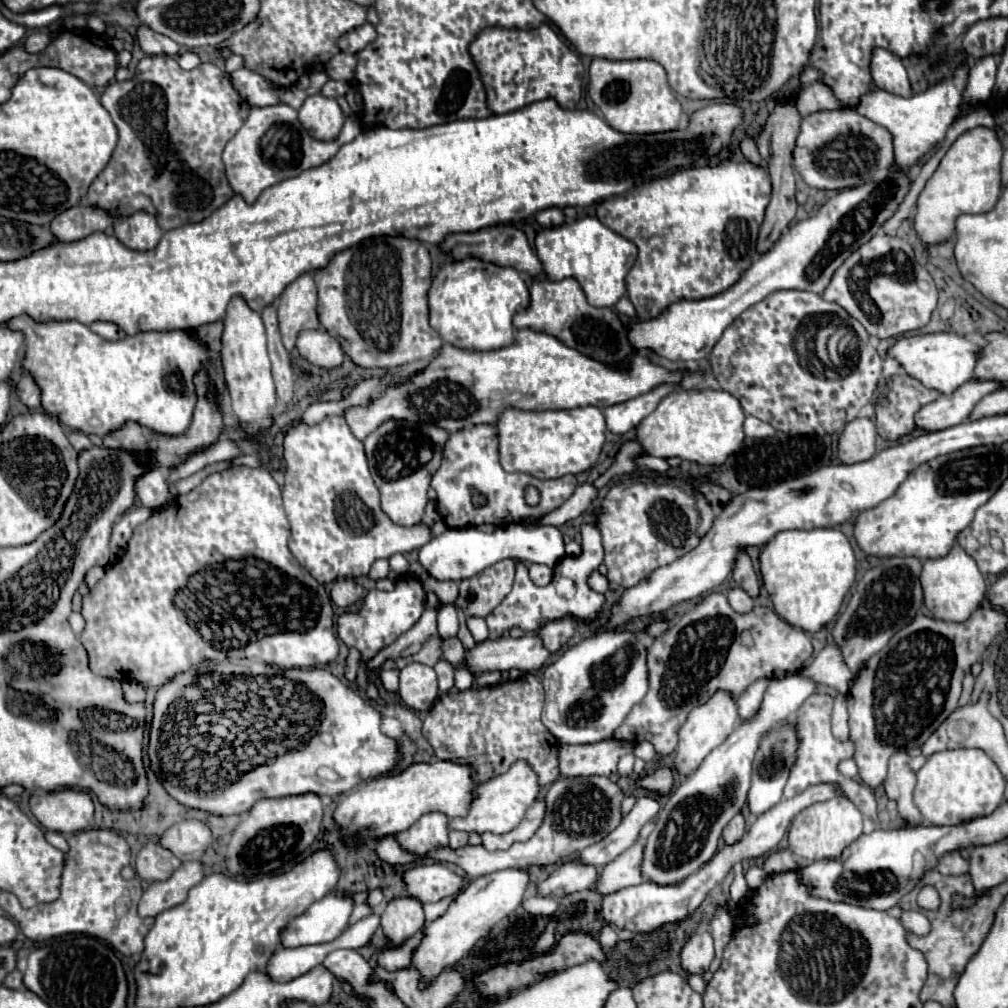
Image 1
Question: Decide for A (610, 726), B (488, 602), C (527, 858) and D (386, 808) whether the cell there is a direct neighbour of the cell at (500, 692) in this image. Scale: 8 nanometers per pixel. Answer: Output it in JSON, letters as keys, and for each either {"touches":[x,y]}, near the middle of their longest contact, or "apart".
{"A":{"touches":[541,713]},"B":"apart","C":{"touches":[552,782]},"D":{"touches":[461,764]}}

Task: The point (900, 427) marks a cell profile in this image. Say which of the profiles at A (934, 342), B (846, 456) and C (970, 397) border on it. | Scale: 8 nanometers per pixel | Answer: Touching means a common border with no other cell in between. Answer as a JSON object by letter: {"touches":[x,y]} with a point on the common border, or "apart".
{"A":{"touches":[922,383]},"B":{"touches":[876,428]},"C":{"touches":[919,409]}}

